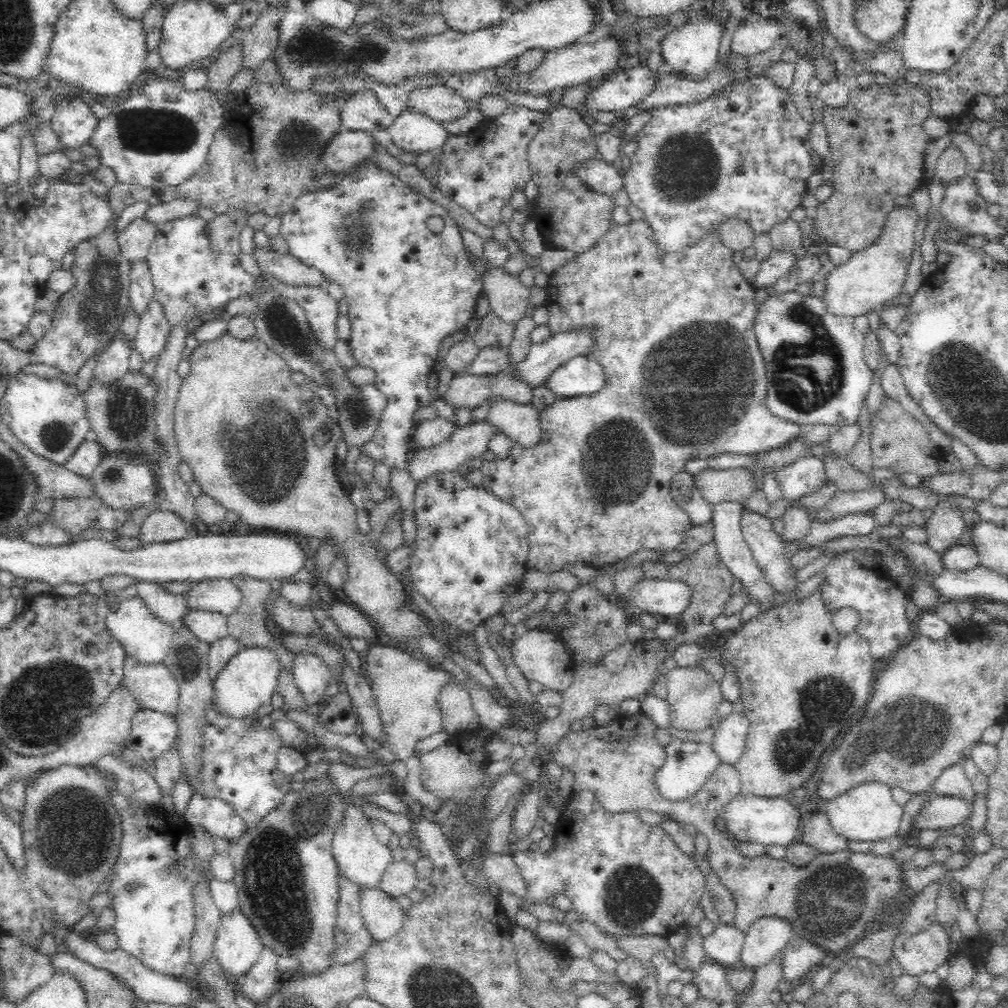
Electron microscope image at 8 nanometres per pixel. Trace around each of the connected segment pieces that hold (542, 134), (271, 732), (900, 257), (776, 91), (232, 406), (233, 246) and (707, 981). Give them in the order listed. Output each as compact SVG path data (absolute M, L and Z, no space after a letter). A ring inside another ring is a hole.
M574 109L551 110L537 136L529 144L532 181L540 187L540 202L534 206L533 220L539 226L546 248L584 252L610 228L614 202L609 195L588 191L580 181L566 177L572 162L592 160L596 156L595 136Z
M217 698L202 704L202 734L196 768L180 768L180 781L187 782L193 794L216 797L228 801L245 826L254 826L266 812L276 808L286 793L291 791L292 774L278 766L280 750L284 742L274 726L262 726L252 722L248 716L232 716L219 712Z
M896 206L889 212L885 227L874 244L855 251L846 264L834 266L824 279L825 290L820 298L826 313L854 319L855 316L865 316L900 294L915 249L914 232L918 220L920 216L916 206Z
M765 73L732 80L716 88L706 100L694 104L660 107L635 140L638 148L630 166L621 171L622 188L650 227L652 238L664 252L682 252L713 235L730 219L746 222L754 236L785 223L807 193L807 182L819 171L814 164L815 150L810 141L811 125L802 118L790 92L778 86Z
M227 332L215 341L203 342L195 351L192 351L188 361L190 364L188 366L188 372L186 376L181 379L181 387L179 388L179 395L175 404L175 433L180 455L182 455L182 461L190 465L194 473L195 482L202 487L202 493L212 497L213 500L216 500L221 506L224 506L227 511L236 513L240 516L242 522L246 522L246 524L250 524L250 526L254 526L254 528L274 528L274 530L296 532L296 534L300 534L300 536L304 536L302 541L310 538L318 538L320 542L334 544L336 556L344 556L344 558L346 558L347 570L344 584L342 584L342 590L346 598L373 622L374 626L378 629L380 641L390 642L398 645L403 650L419 655L419 651L415 649L417 642L424 637L434 637L434 639L444 642L451 652L460 654L464 660L470 660L470 662L474 662L474 664L482 664L482 652L480 648L478 648L472 631L451 629L450 632L441 632L441 630L437 630L437 626L432 626L430 621L421 613L414 611L411 606L410 597L406 595L404 583L398 578L398 574L393 572L387 565L386 560L381 560L378 557L376 543L370 542L368 536L364 536L364 534L360 532L356 518L356 506L354 506L351 500L345 495L344 488L336 472L335 447L340 437L343 436L343 431L337 423L332 421L328 413L326 413L327 406L319 399L318 393L307 386L296 384L293 381L293 370L288 366L288 363L277 353L269 349L259 338L238 340L230 336ZM304 401L316 402L315 413L313 417L309 419L303 418L299 413L300 405L302 405ZM318 430L326 430L326 432L328 432L328 440L326 440L322 446L318 446L315 439Z
M232 211L223 215L216 215L209 222L209 239L213 244L213 251L221 255L231 253L240 254L240 230L247 225L249 216L242 211Z
M707 960L698 969L692 969L689 986L697 989L698 995L716 1003L734 1002L738 1004L741 995L735 994L725 980L726 968Z

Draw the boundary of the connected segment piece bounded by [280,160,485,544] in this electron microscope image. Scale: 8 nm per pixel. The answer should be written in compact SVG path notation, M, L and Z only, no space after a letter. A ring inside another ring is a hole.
M370 160L370 162L366 163L363 167L356 169L355 173L342 174L341 182L335 184L333 187L302 195L293 204L292 208L281 216L280 236L286 240L289 246L289 252L294 258L301 260L302 263L309 265L310 267L320 270L329 282L337 282L342 287L344 292L343 298L348 303L347 316L351 322L351 331L347 339L348 348L350 348L352 358L354 358L359 367L366 367L374 371L375 380L373 385L376 387L376 390L380 392L380 395L386 399L386 404L384 404L381 414L378 414L380 415L380 418L378 418L378 428L376 428L376 432L370 436L370 440L366 440L366 442L360 446L360 456L367 456L374 460L375 463L382 463L390 469L394 496L398 500L399 509L402 511L402 519L400 522L404 528L406 544L412 543L415 541L417 532L416 510L414 509L417 485L409 479L405 467L406 460L412 448L411 441L415 429L413 415L421 406L430 405L433 398L430 395L430 388L428 388L428 376L433 372L432 367L439 356L438 351L441 342L447 336L465 330L466 324L475 317L476 303L478 298L483 294L485 280L476 270L474 270L474 264L468 259L468 254L466 254L466 251L463 248L460 229L455 224L454 218L449 212L436 204L436 202L414 192L405 181L401 181L395 174L391 175L388 171L382 171L375 160ZM432 216L440 216L444 221L444 227L439 234L433 233L432 230L428 228L428 220L430 220Z

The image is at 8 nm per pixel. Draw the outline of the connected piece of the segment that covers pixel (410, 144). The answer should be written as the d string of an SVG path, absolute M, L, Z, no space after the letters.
M406 110L400 113L400 118L387 131L392 135L396 148L414 156L442 147L449 136L438 122Z

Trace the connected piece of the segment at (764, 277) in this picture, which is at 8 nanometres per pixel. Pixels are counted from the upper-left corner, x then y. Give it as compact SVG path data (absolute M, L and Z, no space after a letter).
M773 250L766 261L761 263L752 285L755 288L762 288L762 286L772 288L778 279L784 278L792 270L795 264L794 253L794 251Z

